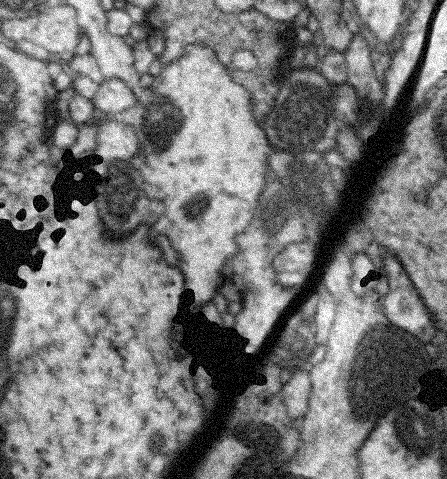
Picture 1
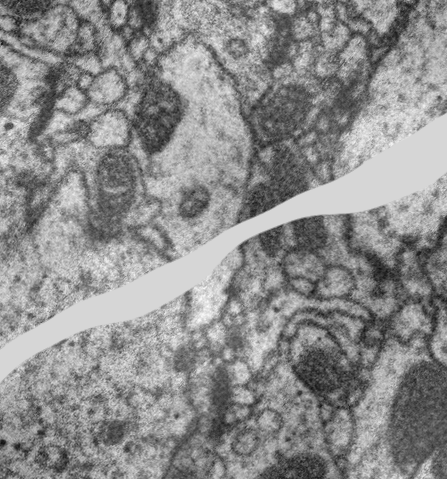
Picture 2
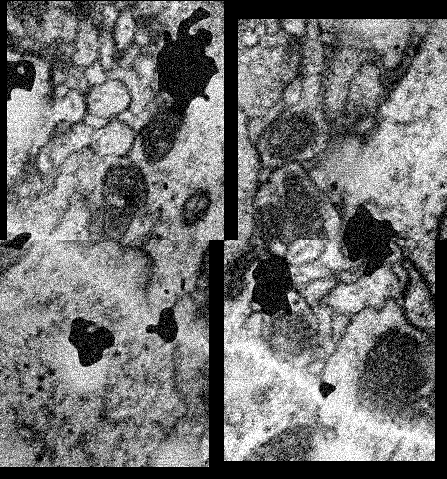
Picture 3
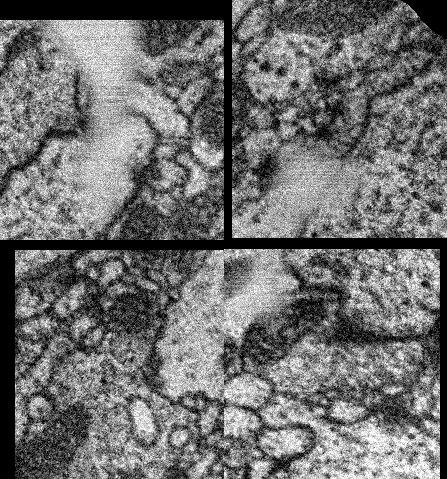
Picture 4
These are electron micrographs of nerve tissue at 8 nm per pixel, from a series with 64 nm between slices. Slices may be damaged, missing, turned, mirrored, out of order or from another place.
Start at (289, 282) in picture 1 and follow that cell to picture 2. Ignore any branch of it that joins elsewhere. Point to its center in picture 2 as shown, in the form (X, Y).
(305, 287)

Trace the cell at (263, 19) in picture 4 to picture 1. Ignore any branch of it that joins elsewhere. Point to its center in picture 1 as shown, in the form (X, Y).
(296, 393)

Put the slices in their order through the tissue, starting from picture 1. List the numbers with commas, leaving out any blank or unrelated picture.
1, 2, 3, 4

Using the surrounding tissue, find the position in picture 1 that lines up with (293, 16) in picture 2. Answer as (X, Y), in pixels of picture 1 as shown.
(298, 24)

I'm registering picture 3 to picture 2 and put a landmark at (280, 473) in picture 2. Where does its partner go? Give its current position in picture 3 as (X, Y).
(270, 448)

